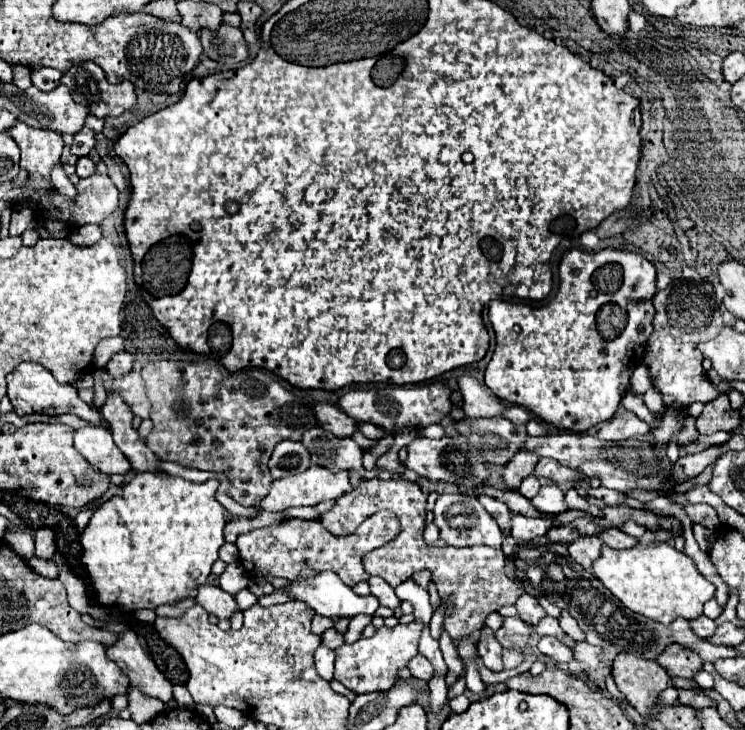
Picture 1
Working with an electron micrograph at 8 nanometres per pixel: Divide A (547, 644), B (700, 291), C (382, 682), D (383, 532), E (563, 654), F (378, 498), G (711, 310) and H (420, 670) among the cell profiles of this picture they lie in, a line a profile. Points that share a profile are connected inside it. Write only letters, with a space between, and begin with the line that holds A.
A E
B G
C
D
F
H

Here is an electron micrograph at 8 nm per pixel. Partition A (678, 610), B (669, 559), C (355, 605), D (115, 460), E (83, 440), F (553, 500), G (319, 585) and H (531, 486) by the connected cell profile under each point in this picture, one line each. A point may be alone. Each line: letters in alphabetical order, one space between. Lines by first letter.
A B
C G
D E
F
H

